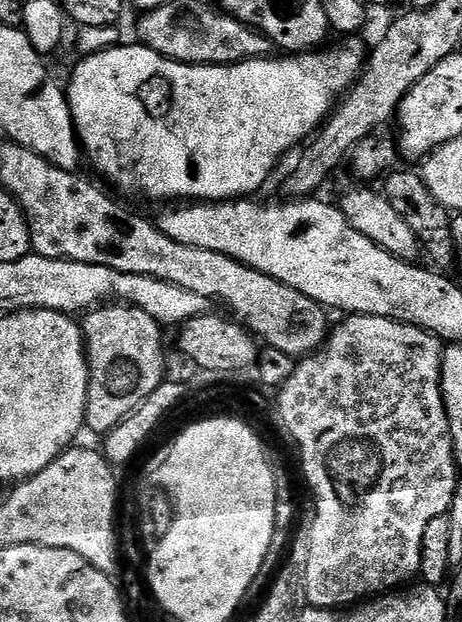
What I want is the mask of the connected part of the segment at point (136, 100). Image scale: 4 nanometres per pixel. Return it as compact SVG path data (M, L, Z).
M345 38L340 42L342 44L337 44L334 48L329 48L330 46L322 47L320 50L314 50L312 52L302 52L300 54L285 54L280 58L282 60L277 60L278 58L266 58L263 60L245 60L242 64L228 64L227 66L211 66L210 64L180 64L174 60L169 60L165 56L160 56L155 50L146 48L144 44L140 42L132 42L133 44L128 44L128 42L122 42L115 48L108 48L102 52L96 52L90 56L78 59L77 69L73 72L73 77L70 78L69 84L67 83L67 95L69 98L69 109L73 115L73 127L77 130L77 139L81 141L81 151L83 153L84 159L87 164L90 164L103 179L106 180L104 183L106 185L114 184L121 192L126 192L129 196L142 196L145 200L177 200L173 202L224 202L227 200L235 200L238 198L248 197L249 192L257 192L265 184L265 179L273 172L273 167L277 164L277 159L280 156L285 156L293 147L296 146L300 140L308 141L310 137L314 135L328 121L331 113L334 111L335 105L348 93L349 89L357 83L367 59L367 48L365 52L365 44L361 38Z

